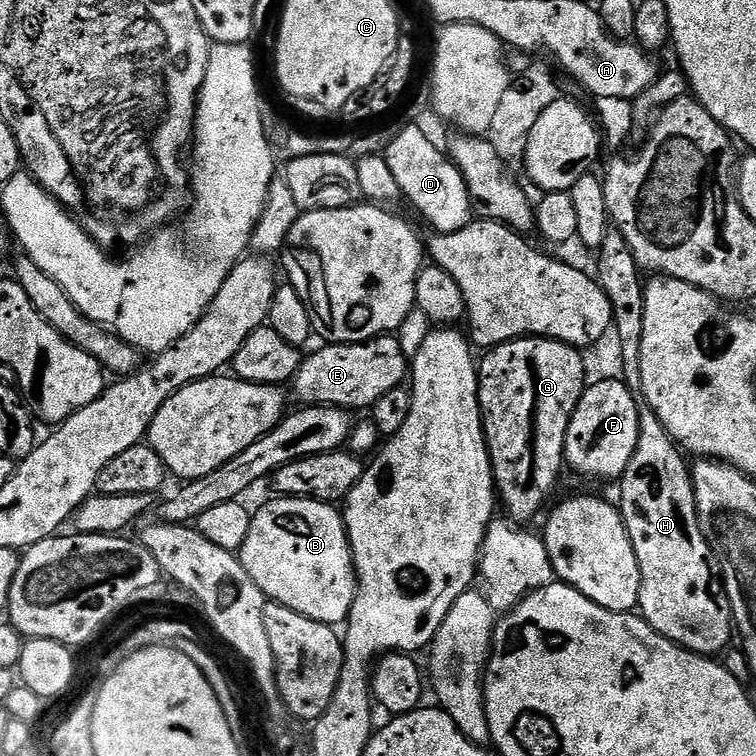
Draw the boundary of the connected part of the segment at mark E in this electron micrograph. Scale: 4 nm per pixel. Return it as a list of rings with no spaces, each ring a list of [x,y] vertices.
[[[395,335],[376,336],[361,344],[329,344],[313,356],[305,355],[296,371],[294,385],[301,405],[324,405],[347,410],[371,409],[390,390],[401,387],[410,372],[409,357],[404,355]]]

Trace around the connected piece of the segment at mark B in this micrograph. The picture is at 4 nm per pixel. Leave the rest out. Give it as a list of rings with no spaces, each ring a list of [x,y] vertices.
[[[280,496],[275,499],[252,512],[250,534],[246,534],[246,542],[242,542],[238,553],[240,565],[244,567],[246,574],[250,574],[250,578],[254,578],[254,582],[263,590],[265,597],[269,601],[286,606],[314,622],[322,622],[333,626],[343,625],[347,621],[352,609],[352,603],[356,597],[356,567],[352,565],[352,547],[348,541],[348,531],[344,525],[341,509],[337,505],[326,504],[322,500],[306,500],[303,496]]]

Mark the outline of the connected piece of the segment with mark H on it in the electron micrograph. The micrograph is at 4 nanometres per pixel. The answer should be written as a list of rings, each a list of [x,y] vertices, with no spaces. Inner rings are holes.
[[[638,403],[638,418],[638,446],[634,450],[634,458],[630,458],[630,466],[626,466],[618,481],[620,516],[624,519],[630,542],[634,546],[634,554],[640,563],[638,612],[653,630],[666,639],[690,650],[695,656],[716,658],[733,643],[734,621],[728,592],[724,588],[721,573],[716,569],[718,560],[714,555],[713,545],[702,534],[698,522],[690,464],[689,461],[684,461],[685,453],[668,433],[666,426],[662,426],[658,414],[650,405]]]

